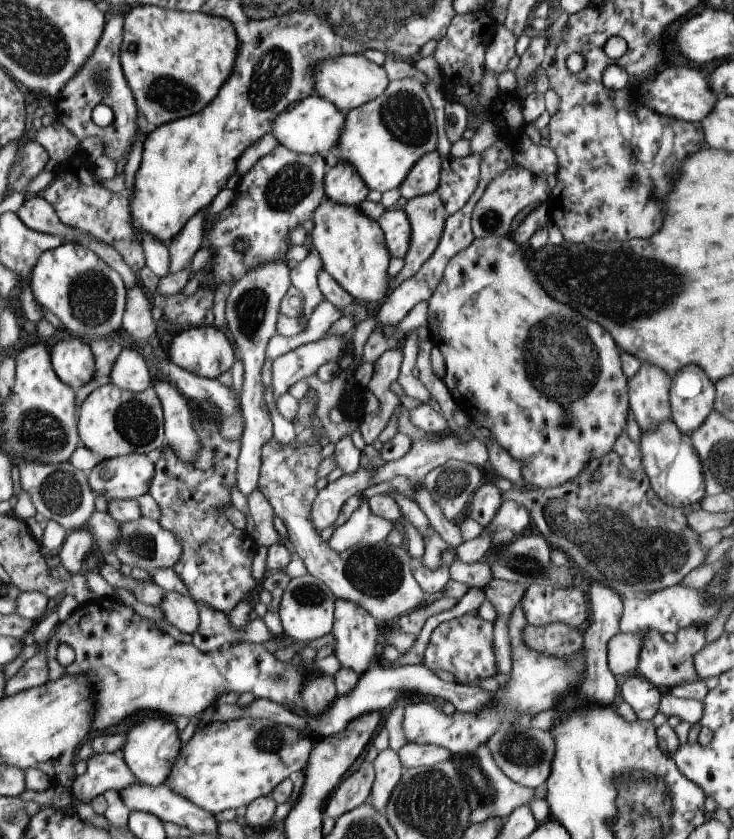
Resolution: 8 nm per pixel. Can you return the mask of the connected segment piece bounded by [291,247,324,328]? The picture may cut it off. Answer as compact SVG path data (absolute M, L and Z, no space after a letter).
M310 247L310 252L296 268L291 270L291 284L297 287L304 296L304 309L298 316L306 328L311 313L320 302L324 301L321 291L318 289L318 278L323 270L323 263L319 253Z

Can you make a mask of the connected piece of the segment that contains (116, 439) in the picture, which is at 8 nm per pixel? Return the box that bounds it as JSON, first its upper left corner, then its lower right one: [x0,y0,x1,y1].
[77,384,165,460]

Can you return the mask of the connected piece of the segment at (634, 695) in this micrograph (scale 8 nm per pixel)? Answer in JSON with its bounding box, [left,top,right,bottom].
[620,673,663,721]

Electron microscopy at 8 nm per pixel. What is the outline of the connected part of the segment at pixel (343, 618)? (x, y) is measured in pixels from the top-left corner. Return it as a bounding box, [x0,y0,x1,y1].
[331,599,382,676]

